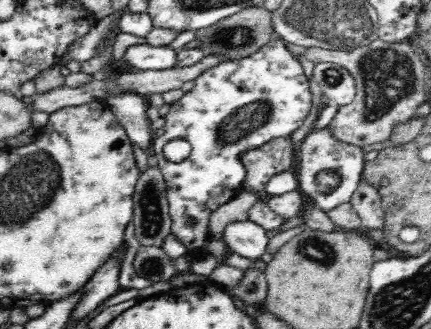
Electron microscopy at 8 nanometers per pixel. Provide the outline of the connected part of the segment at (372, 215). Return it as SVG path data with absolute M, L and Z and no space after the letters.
M363 176L357 189L353 192L350 203L362 219L364 229L383 227L385 212L381 205L381 198L382 195L378 189L370 181L366 181Z

